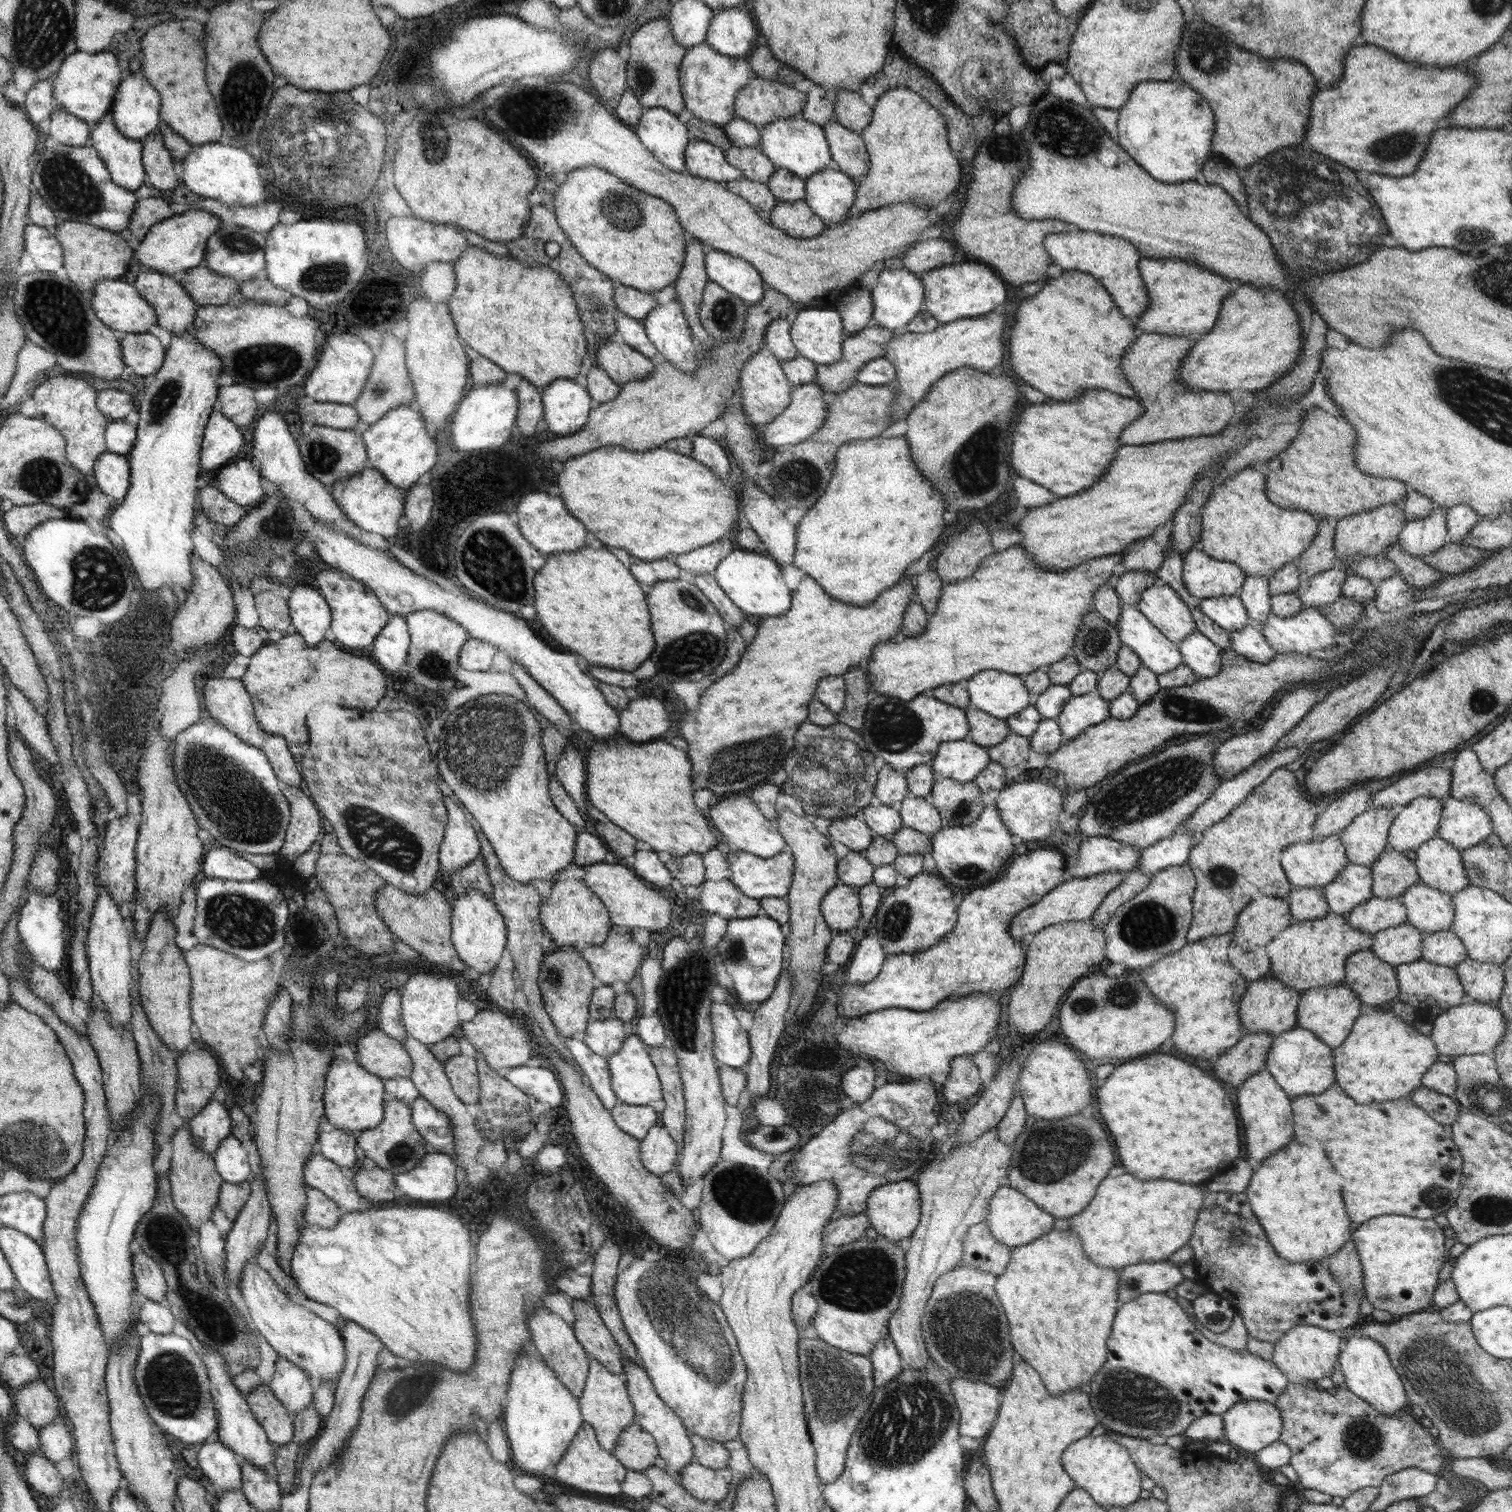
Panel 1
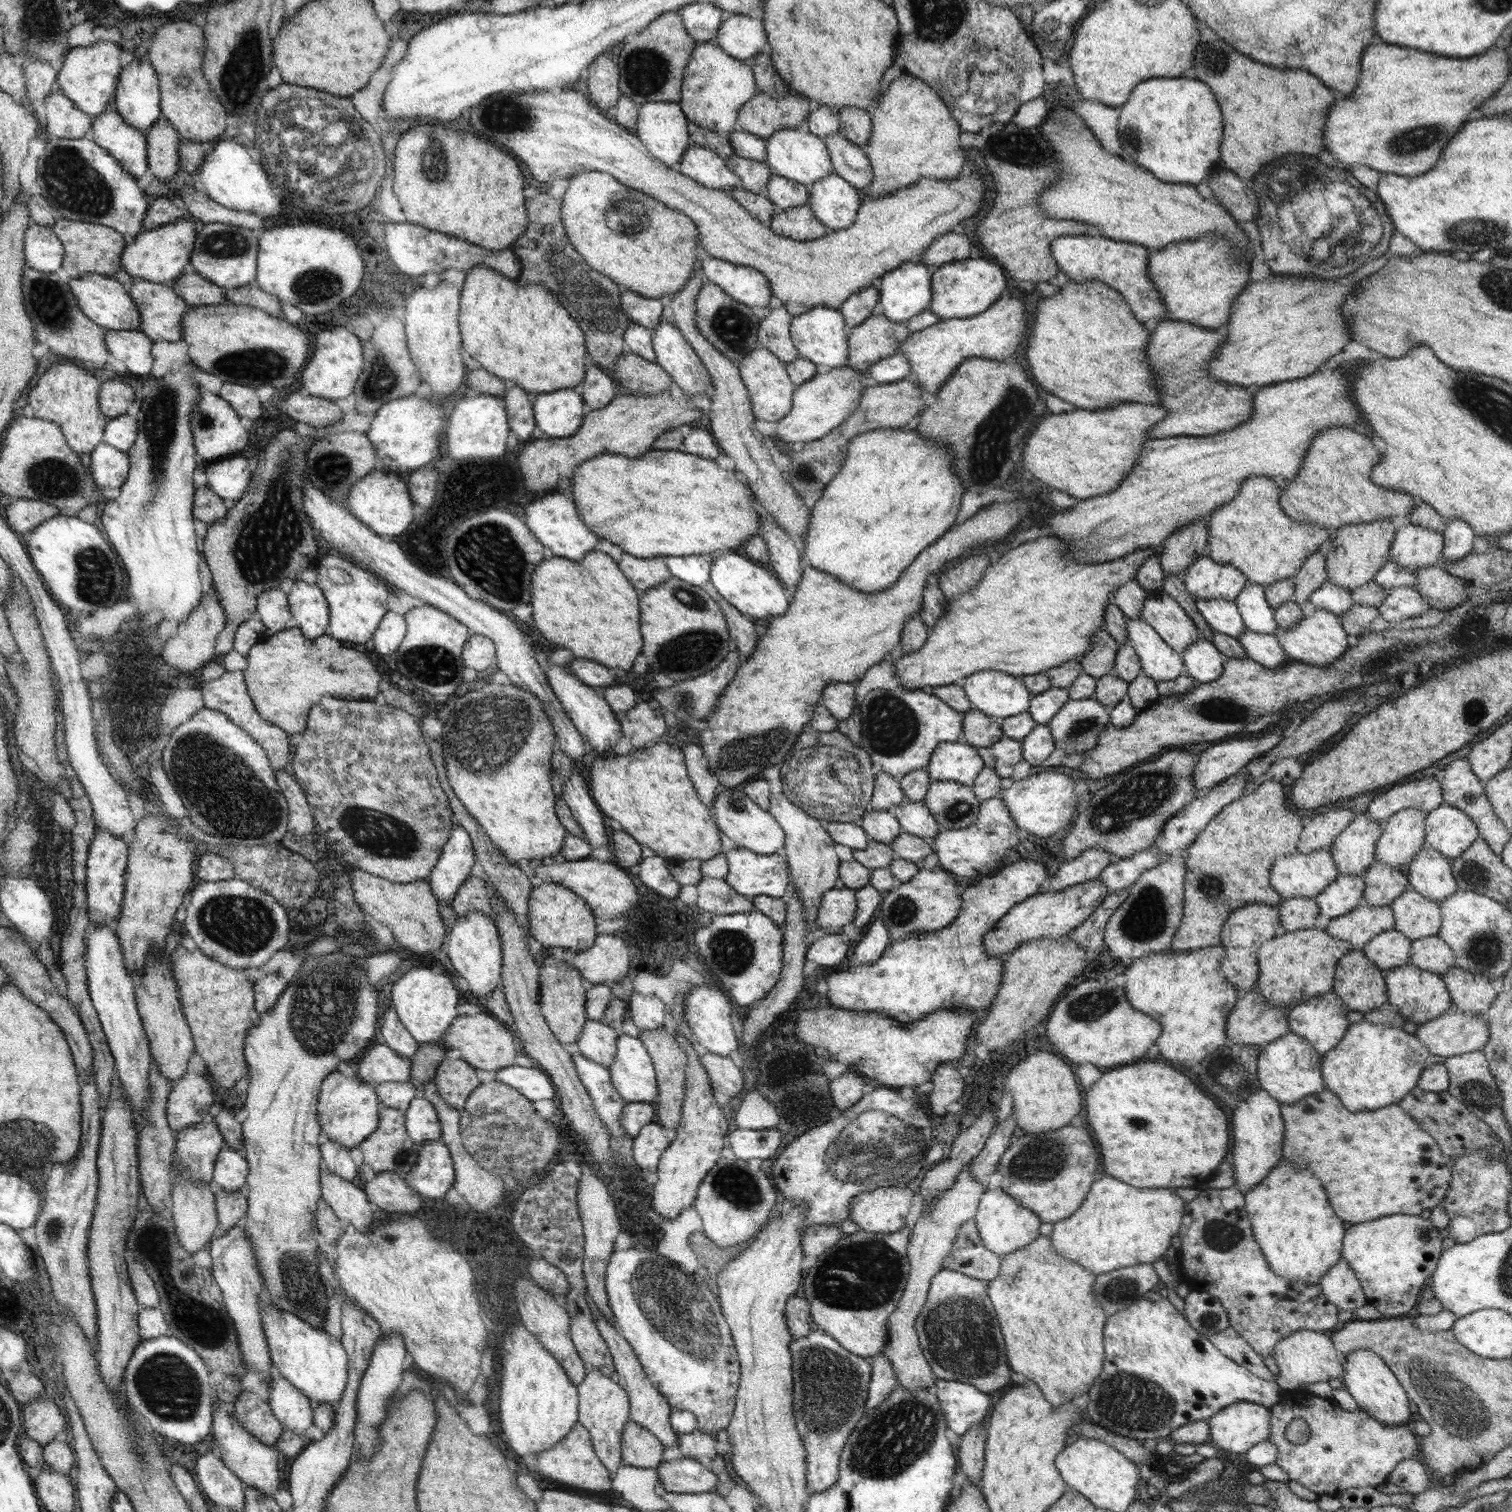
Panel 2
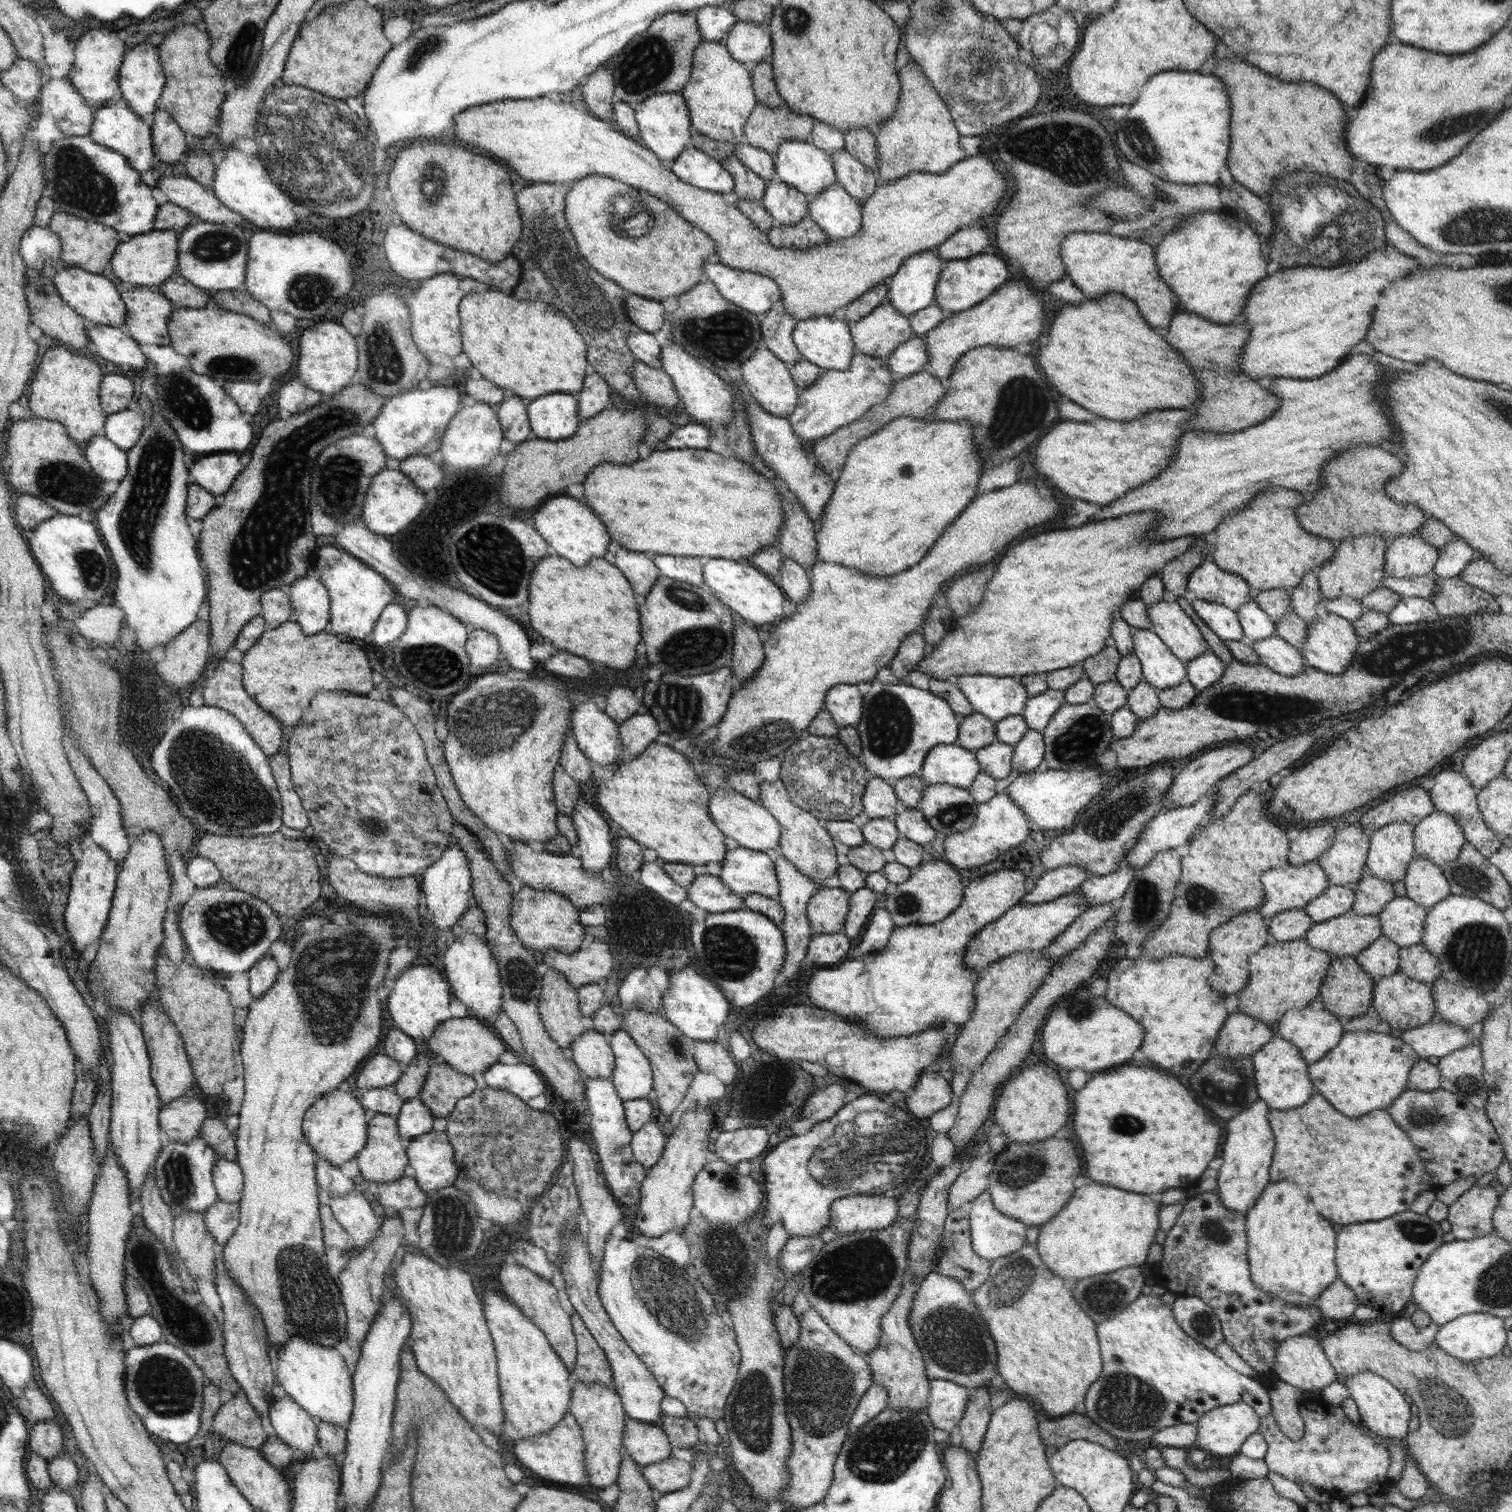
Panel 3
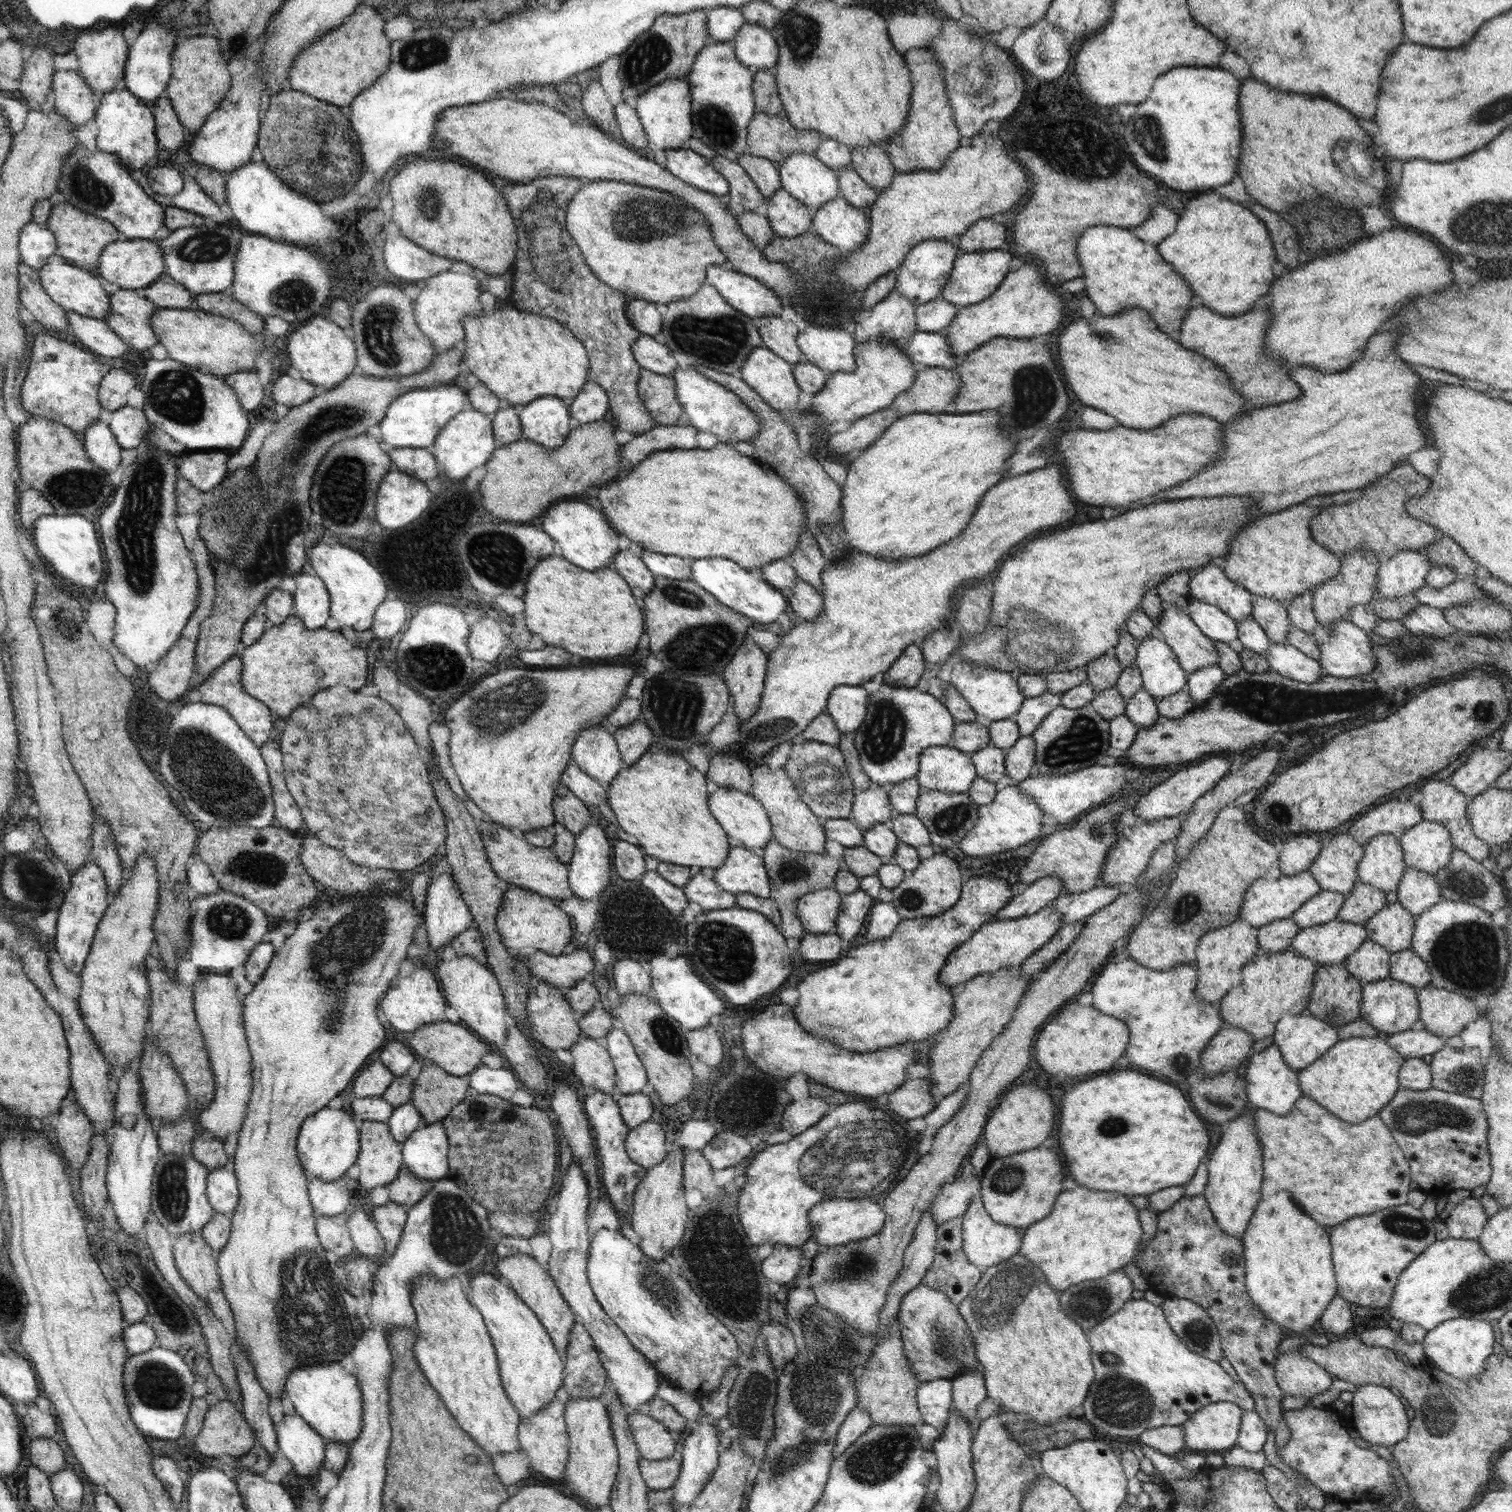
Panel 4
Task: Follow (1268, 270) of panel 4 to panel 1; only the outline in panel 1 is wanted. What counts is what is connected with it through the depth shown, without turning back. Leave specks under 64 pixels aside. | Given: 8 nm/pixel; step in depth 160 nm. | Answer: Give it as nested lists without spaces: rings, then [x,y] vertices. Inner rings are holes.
[[[1140,260],[1140,272],[1150,292],[1150,308],[1140,316],[1138,328],[1144,333],[1167,334],[1170,336],[1202,336],[1208,334],[1216,324],[1223,300],[1231,294],[1236,284],[1210,270],[1202,268],[1196,262],[1186,260]]]

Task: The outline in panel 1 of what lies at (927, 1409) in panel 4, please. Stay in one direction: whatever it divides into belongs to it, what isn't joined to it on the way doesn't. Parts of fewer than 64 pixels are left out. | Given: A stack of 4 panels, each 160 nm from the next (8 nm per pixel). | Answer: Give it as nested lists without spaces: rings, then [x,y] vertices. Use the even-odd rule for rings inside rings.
[[[956,1378],[950,1382],[952,1396],[960,1411],[960,1435],[976,1442],[990,1433],[998,1419],[998,1395],[1003,1391],[986,1382]]]

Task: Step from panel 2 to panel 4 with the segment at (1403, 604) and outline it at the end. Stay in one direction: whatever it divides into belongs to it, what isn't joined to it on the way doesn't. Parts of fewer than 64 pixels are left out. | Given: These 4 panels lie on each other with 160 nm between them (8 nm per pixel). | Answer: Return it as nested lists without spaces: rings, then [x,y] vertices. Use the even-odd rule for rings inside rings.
[[[1419,604],[1401,617],[1403,625],[1412,634],[1425,634],[1446,638],[1454,634],[1456,629],[1446,620],[1442,610]]]

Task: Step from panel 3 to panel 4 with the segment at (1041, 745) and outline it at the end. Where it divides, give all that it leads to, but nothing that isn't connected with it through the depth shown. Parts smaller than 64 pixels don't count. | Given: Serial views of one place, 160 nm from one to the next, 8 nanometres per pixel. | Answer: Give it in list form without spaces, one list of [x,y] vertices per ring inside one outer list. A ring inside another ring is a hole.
[[[1032,735],[1021,736],[1006,751],[1005,773],[1016,782],[1030,777],[1030,770],[1035,764],[1035,742]]]

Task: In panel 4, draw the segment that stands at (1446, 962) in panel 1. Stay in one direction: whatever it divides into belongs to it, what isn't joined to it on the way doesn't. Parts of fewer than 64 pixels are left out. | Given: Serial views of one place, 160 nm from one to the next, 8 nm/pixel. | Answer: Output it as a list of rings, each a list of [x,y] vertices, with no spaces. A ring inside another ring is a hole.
[[[1402,950],[1390,956],[1390,978],[1414,988],[1425,988],[1431,983],[1431,974],[1426,962],[1412,950]]]

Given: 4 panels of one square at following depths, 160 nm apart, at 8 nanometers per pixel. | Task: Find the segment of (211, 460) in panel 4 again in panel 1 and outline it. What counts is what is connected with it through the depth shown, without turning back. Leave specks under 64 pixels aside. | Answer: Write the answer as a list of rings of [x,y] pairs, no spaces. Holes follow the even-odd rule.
[[[246,456],[232,462],[213,476],[218,482],[220,492],[240,506],[258,507],[262,504],[264,490],[260,486],[261,472],[252,468],[252,460]]]

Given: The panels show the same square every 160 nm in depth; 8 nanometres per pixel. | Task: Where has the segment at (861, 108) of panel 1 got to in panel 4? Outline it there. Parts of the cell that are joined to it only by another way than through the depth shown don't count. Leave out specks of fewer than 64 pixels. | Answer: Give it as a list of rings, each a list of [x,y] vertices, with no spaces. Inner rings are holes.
[[[872,144],[870,146],[857,146],[851,149],[853,169],[872,187],[877,189],[888,188],[894,175],[897,173],[895,166],[889,159],[886,150],[881,145]]]

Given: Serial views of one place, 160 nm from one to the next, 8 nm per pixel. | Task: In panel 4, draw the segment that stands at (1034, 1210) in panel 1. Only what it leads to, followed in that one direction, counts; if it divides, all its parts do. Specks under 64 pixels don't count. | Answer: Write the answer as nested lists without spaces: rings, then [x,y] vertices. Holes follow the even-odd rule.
[[[980,1197],[974,1199],[968,1205],[966,1213],[961,1218],[963,1251],[970,1262],[976,1266],[980,1266],[983,1270],[1012,1258],[1019,1251],[1021,1239],[1016,1231],[1016,1227],[1004,1226],[998,1222],[994,1222],[983,1207]]]

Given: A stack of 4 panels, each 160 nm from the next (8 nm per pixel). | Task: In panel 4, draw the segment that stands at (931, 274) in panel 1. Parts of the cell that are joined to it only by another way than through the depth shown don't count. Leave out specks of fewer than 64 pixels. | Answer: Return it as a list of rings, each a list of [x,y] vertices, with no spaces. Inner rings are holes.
[[[1004,248],[985,251],[960,251],[953,262],[952,272],[946,287],[943,289],[944,300],[957,304],[960,307],[978,304],[985,301],[999,287],[999,284],[1006,278],[1012,255]]]

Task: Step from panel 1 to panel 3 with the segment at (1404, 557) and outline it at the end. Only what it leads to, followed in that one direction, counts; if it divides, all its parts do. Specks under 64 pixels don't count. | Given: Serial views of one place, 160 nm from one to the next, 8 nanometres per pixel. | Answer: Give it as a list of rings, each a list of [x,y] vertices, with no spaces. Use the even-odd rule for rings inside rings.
[[[1433,574],[1432,577],[1434,582],[1438,584],[1438,590],[1435,590],[1431,601],[1441,618],[1501,612],[1494,596],[1488,594],[1485,590],[1471,586],[1459,577],[1440,579]]]

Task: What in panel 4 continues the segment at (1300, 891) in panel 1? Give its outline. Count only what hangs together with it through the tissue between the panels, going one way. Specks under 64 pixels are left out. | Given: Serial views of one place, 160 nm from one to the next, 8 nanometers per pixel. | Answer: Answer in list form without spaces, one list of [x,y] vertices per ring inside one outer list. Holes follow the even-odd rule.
[[[1290,917],[1260,926],[1257,930],[1260,953],[1278,953],[1291,949],[1292,940],[1301,928]]]

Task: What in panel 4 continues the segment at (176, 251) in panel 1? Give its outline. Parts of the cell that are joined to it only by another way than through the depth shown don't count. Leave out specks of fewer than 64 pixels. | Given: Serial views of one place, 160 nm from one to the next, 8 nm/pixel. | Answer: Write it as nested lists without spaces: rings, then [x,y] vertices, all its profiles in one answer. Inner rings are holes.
[[[132,239],[111,242],[103,250],[99,258],[99,265],[94,270],[98,276],[102,276],[106,282],[116,284],[120,289],[139,290],[146,288],[163,276],[166,270],[164,252],[159,241]]]

